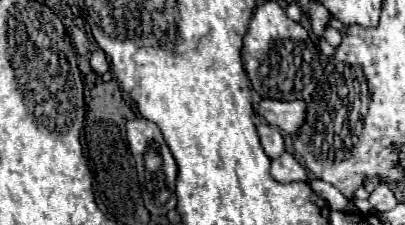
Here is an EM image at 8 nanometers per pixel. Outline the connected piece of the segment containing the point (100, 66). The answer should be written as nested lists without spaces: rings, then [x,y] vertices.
[[[94,51],[92,53],[92,57],[90,57],[90,67],[96,71],[96,73],[106,73],[108,69],[110,69],[110,65],[108,65],[108,59],[106,59],[106,55],[104,55],[104,51]]]

